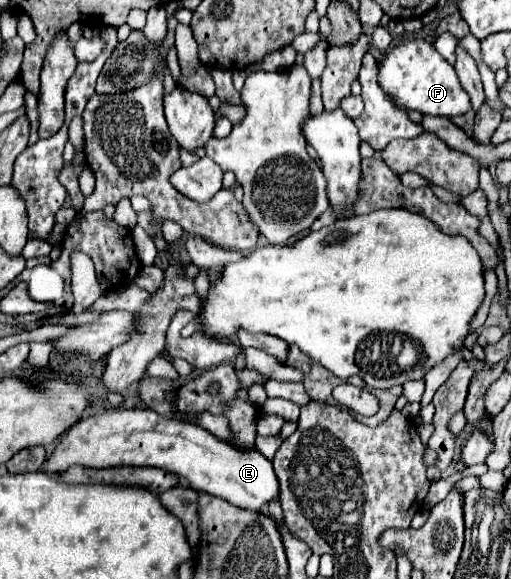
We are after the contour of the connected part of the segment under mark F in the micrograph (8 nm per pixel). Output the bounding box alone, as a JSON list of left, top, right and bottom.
[378,37,470,117]

